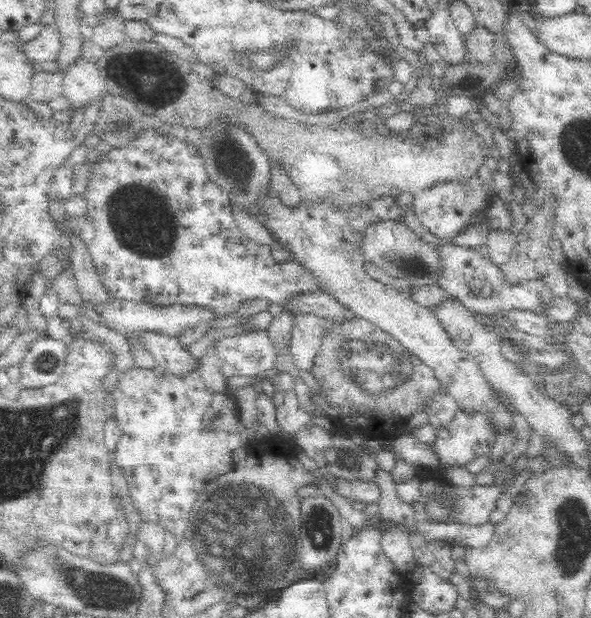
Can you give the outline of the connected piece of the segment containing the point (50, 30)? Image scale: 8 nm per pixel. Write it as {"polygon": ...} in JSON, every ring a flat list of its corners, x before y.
{"polygon":[[48,17,43,22,43,29,31,41,19,45,31,61,51,61,59,55,62,35,54,18]]}

